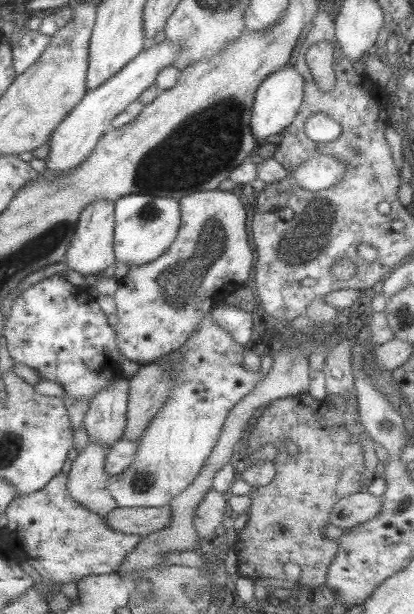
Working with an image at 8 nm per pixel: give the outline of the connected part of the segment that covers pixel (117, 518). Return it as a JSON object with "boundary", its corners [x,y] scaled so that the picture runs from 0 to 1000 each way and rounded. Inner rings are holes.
{"boundary":[[[287,826],[261,837],[271,862],[295,868],[353,873],[403,860],[423,845],[420,826]]]}

